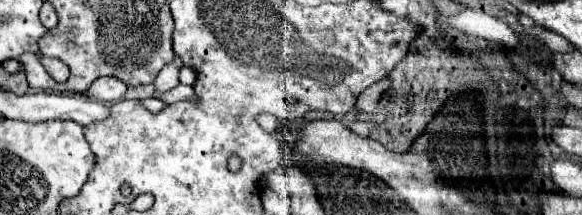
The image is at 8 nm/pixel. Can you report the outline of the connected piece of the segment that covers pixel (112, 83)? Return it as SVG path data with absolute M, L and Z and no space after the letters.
M97 78L83 96L87 100L99 100L99 102L115 102L121 100L127 92L127 86L119 82L117 78Z

